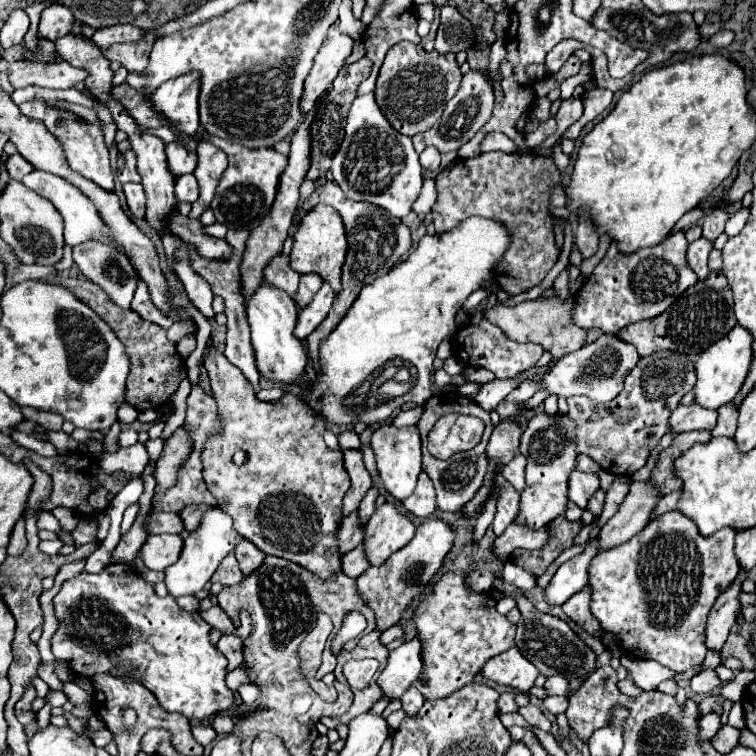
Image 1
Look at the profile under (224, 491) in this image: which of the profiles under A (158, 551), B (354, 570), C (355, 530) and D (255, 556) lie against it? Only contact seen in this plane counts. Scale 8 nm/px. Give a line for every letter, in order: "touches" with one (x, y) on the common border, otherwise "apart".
A: apart
B: touches (341, 564)
C: touches (337, 538)
D: touches (253, 543)

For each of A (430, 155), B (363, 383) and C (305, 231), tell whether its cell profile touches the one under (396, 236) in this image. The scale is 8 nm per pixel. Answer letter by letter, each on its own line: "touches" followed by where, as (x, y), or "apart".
A: apart
B: touches (345, 315)
C: touches (345, 235)

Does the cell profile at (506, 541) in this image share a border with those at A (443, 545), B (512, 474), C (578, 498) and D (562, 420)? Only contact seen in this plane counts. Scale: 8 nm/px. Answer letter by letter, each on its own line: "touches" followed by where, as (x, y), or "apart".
A: apart
B: apart
C: apart
D: touches (529, 526)

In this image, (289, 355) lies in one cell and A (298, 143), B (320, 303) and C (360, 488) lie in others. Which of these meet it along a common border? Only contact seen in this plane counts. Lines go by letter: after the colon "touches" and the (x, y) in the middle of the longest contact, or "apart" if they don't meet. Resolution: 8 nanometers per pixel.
A: touches (253, 293)
B: touches (295, 325)
C: apart

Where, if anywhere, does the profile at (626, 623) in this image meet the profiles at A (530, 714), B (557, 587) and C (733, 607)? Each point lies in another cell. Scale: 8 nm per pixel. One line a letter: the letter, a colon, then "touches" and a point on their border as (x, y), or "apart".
A: apart
B: touches (589, 566)
C: touches (713, 606)

